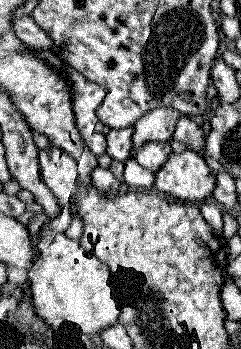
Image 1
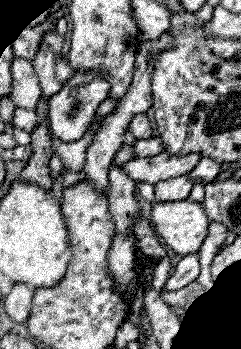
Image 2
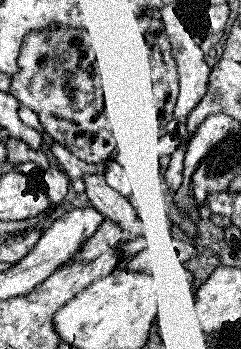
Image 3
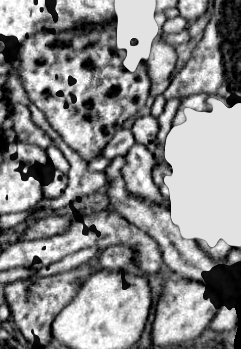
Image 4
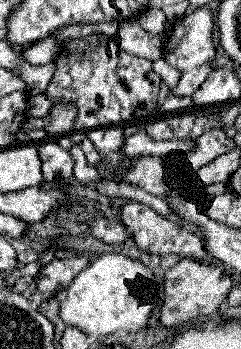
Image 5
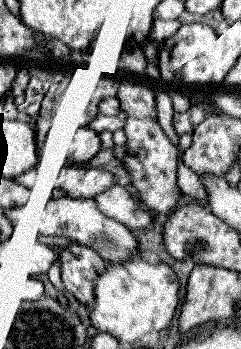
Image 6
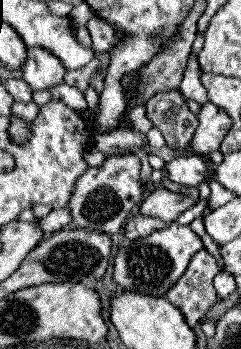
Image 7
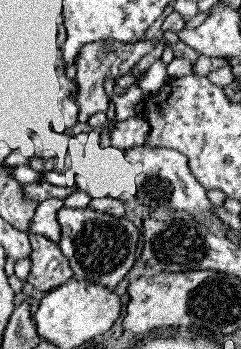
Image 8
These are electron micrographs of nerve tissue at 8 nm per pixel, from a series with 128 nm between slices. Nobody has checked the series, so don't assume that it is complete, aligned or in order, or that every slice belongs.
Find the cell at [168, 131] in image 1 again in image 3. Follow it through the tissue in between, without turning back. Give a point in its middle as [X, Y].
[112, 205]

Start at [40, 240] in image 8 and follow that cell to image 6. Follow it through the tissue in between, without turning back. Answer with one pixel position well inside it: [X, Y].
[78, 265]

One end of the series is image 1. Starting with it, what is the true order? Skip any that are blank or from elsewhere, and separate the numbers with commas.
1, 2, 3, 4, 5, 6, 7, 8

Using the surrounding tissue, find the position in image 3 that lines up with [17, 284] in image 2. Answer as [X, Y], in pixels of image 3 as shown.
[97, 343]

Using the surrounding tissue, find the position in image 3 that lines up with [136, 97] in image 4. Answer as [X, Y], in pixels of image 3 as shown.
[168, 106]

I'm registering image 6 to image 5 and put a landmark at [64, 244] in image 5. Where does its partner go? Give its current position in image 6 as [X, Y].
[83, 230]

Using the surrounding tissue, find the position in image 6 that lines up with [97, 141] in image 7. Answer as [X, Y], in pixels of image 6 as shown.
[172, 114]

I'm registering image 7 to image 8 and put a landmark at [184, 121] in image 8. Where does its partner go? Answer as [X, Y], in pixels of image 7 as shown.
[69, 142]

